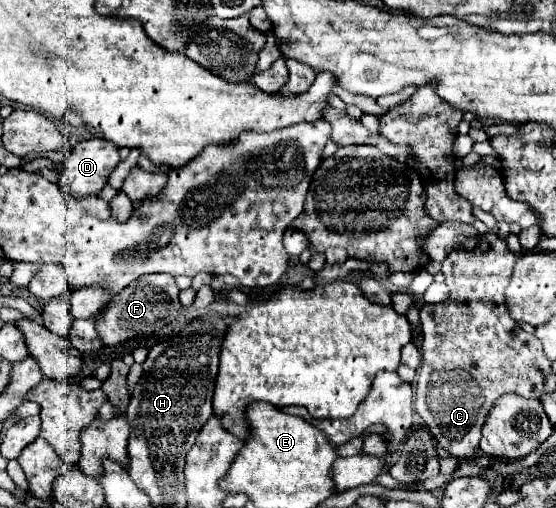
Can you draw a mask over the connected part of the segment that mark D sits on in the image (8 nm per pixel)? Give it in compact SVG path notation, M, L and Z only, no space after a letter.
M105 138L79 142L63 162L59 186L71 196L97 194L119 164L119 148Z

